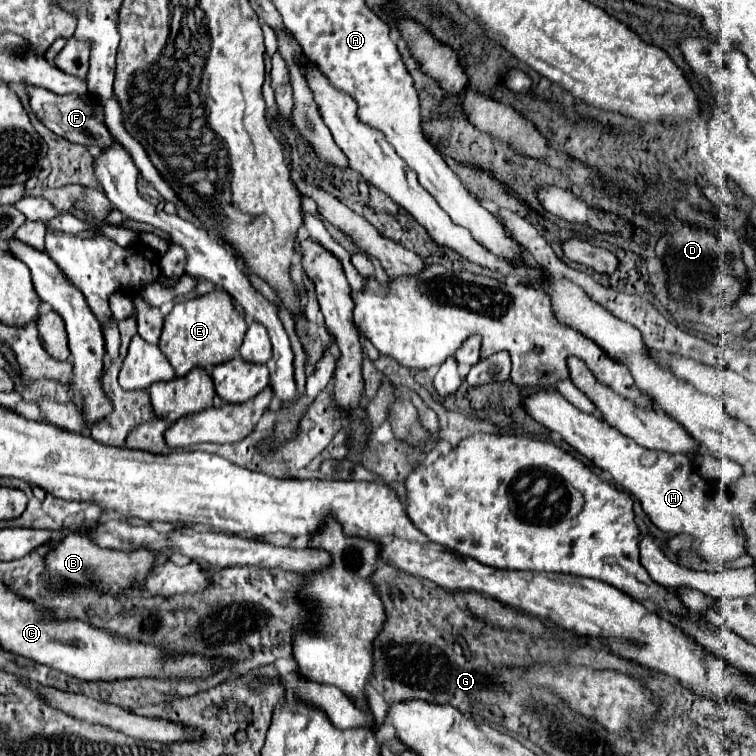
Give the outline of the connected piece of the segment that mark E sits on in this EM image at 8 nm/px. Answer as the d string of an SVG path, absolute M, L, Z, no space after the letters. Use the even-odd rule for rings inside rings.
M214 290L210 294L184 300L174 304L174 310L164 320L164 330L158 348L172 362L176 376L184 376L192 368L210 368L234 358L246 334L244 314L236 308L232 296L224 290Z

